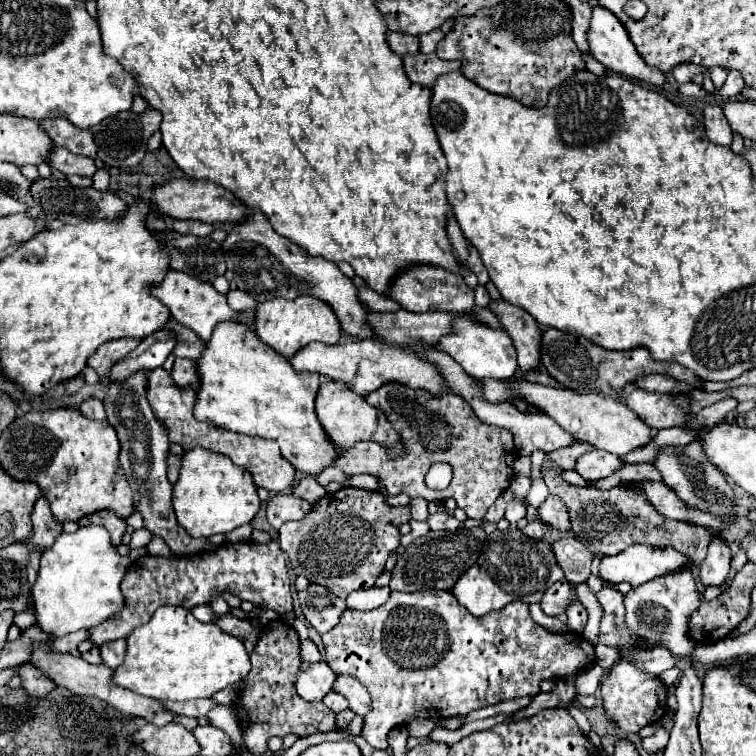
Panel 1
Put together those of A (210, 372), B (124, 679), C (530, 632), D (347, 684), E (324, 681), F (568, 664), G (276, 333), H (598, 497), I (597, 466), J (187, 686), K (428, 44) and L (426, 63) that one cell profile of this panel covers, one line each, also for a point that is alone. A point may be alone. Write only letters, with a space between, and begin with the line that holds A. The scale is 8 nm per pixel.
A
B J
C F
D
E
G
H
I
K
L

